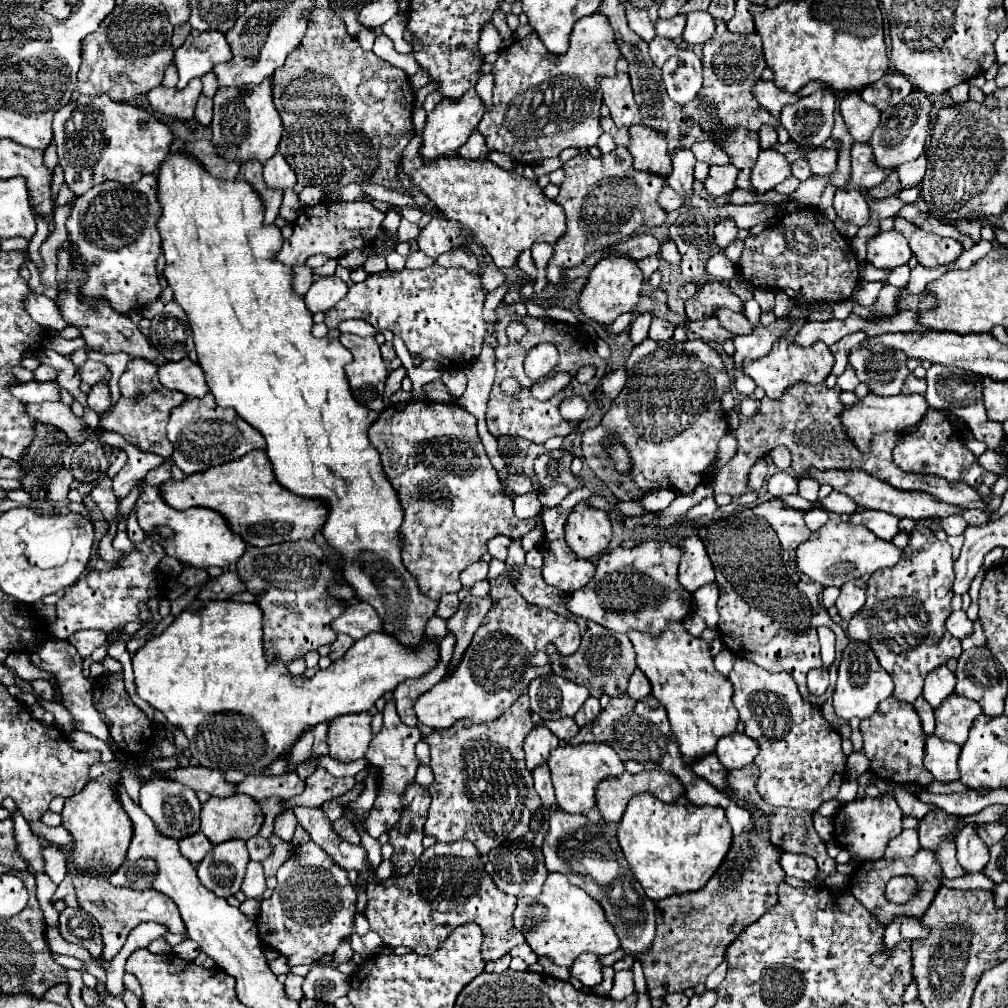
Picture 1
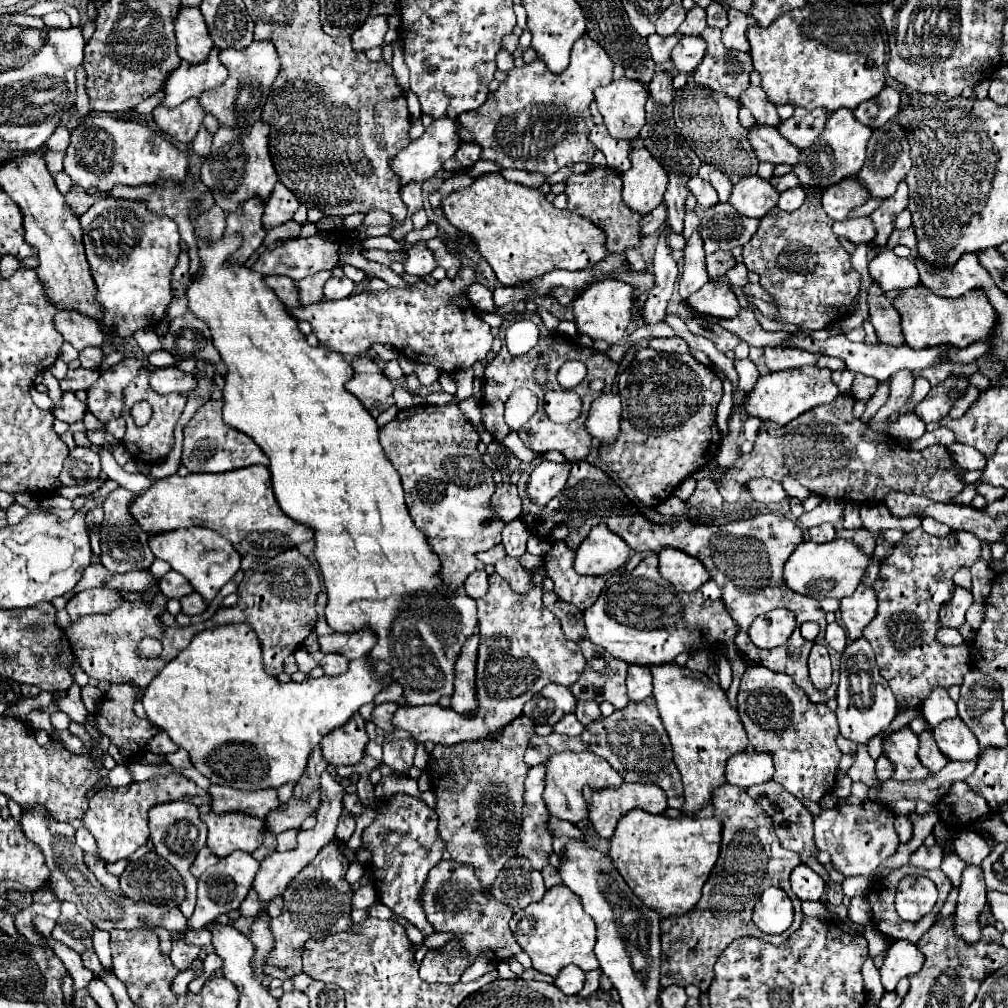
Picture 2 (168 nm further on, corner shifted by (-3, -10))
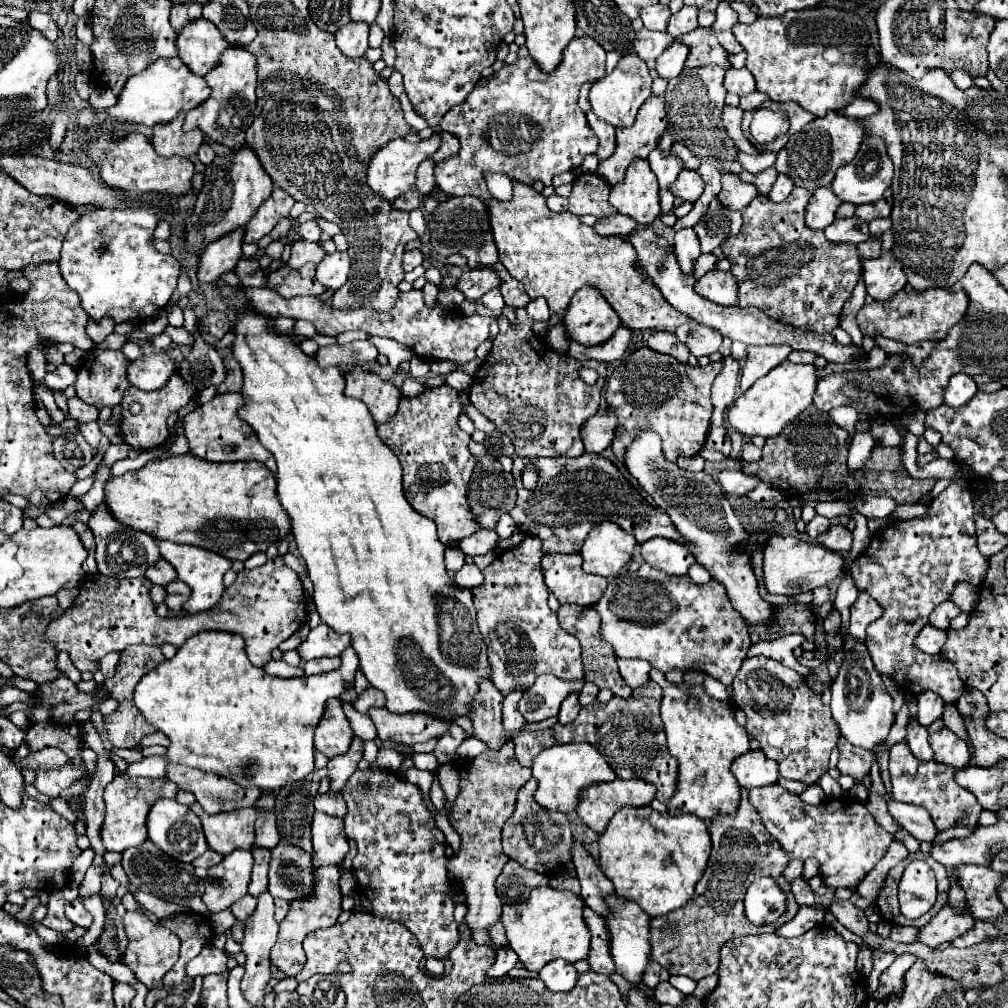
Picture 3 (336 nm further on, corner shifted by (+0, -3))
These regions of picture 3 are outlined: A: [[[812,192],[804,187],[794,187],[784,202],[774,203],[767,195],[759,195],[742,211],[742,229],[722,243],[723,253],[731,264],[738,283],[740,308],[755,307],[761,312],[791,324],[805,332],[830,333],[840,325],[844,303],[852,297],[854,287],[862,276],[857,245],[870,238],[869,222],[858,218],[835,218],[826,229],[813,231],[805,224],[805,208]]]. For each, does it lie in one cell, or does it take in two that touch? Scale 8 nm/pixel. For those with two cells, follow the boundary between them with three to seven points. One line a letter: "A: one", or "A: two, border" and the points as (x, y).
A: two, border (824, 231), (824, 235), (833, 242), (851, 242), (856, 245)

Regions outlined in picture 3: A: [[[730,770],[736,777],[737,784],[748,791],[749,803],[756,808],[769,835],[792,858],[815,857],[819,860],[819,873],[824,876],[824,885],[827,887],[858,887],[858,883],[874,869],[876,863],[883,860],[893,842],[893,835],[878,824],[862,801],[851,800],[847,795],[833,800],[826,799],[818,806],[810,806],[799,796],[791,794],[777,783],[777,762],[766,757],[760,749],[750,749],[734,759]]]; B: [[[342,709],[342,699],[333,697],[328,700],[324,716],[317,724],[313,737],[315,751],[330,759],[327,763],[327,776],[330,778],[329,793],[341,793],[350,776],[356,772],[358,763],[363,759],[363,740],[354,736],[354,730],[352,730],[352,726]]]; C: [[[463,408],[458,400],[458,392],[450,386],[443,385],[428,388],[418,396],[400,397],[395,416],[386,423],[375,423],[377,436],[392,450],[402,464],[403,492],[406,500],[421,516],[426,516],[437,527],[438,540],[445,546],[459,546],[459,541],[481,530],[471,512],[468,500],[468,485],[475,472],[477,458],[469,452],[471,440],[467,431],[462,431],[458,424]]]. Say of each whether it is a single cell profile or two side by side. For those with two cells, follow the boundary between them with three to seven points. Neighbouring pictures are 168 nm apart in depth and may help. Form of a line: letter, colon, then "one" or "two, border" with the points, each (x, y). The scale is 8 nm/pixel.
A: two, border (776, 783), (752, 787), (748, 791)
B: two, border (354, 736), (351, 739), (349, 748), (345, 752), (335, 755), (330, 759)
C: one

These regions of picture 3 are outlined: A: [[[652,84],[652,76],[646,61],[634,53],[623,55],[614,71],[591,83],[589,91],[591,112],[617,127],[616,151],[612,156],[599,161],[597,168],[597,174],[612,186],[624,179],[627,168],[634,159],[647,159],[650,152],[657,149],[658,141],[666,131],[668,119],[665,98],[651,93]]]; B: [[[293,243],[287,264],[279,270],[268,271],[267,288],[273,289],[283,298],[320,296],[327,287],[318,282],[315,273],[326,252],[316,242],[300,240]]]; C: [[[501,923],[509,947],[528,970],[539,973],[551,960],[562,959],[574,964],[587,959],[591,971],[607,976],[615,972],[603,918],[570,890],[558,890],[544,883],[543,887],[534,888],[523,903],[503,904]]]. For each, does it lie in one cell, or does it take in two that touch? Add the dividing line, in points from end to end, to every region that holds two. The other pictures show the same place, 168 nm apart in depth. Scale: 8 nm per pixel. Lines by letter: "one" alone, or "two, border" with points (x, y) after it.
A: two, border (651, 93), (639, 107), (635, 119), (628, 126), (617, 127)
B: two, border (286, 265), (292, 268), (299, 268), (306, 262), (312, 262), (316, 265)
C: two, border (586, 906), (583, 909), (583, 915), (590, 932), (587, 958)

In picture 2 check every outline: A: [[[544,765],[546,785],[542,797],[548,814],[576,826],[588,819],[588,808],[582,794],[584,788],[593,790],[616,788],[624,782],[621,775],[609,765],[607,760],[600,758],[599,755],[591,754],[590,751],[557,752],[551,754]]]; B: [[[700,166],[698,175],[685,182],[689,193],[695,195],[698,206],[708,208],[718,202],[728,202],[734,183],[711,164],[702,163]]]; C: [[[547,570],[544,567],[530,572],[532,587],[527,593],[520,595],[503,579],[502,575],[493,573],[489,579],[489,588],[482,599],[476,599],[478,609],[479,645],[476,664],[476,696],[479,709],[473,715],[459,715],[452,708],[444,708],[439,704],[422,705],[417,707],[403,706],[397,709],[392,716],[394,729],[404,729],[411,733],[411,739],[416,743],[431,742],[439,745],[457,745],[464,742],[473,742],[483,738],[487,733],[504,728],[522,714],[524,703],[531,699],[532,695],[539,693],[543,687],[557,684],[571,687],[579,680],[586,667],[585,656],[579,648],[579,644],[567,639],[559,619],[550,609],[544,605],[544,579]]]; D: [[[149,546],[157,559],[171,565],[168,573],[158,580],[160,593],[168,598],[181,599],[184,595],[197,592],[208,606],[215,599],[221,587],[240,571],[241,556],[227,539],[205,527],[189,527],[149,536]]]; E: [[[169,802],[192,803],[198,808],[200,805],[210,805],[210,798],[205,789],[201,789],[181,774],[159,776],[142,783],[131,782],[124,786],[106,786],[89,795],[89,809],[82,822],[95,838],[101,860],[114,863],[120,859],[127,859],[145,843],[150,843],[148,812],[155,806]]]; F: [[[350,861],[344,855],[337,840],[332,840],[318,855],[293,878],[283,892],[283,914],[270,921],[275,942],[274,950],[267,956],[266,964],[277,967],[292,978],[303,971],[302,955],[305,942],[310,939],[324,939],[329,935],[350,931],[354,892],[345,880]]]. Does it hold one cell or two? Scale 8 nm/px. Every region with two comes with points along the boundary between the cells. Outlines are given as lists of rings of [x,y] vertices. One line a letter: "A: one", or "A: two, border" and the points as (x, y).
A: one
B: two, border (697, 175), (713, 188), (719, 201)
C: one
D: two, border (172, 570), (176, 570), (194, 591)
E: one
F: one

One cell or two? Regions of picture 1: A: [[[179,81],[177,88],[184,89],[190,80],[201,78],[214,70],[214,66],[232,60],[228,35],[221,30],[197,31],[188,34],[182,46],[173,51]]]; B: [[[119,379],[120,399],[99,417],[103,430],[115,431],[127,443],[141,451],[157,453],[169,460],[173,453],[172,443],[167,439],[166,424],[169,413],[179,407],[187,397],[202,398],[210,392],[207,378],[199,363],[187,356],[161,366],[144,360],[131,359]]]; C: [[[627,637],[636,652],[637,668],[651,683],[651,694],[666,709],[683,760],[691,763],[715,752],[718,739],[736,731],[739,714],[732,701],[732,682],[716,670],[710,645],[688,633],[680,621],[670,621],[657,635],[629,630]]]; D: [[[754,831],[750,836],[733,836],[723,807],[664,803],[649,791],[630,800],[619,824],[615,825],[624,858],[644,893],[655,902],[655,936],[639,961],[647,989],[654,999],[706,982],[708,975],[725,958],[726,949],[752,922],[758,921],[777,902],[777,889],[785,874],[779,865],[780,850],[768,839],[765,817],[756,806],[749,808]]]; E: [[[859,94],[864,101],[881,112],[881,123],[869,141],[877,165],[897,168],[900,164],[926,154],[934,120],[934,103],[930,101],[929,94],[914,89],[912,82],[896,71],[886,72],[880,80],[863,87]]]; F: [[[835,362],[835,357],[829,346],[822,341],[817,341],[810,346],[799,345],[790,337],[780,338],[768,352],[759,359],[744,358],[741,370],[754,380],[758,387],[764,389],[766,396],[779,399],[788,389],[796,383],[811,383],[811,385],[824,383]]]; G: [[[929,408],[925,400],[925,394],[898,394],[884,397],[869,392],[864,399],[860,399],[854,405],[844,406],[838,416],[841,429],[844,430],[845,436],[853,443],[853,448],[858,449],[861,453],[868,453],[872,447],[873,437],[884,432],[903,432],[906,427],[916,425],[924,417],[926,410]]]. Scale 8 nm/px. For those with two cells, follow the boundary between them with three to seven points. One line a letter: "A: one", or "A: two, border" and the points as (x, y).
A: one
B: two, border (159, 367), (156, 374), (159, 381), (165, 387), (182, 392), (187, 396)
C: one
D: two, border (733, 836), (731, 848), (722, 863), (700, 888), (689, 892), (670, 894), (655, 902)
E: two, border (914, 89), (897, 104), (893, 104), (881, 112)
F: one
G: one

